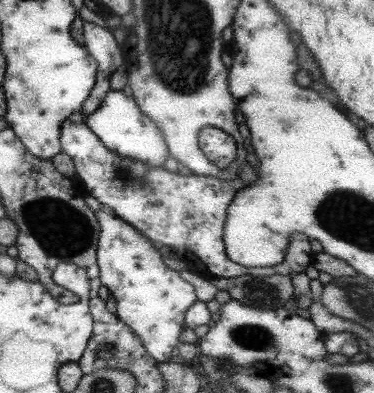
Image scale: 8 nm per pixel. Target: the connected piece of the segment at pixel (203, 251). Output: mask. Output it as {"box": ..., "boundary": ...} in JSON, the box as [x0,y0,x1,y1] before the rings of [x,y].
{"box":[59,119,314,279],"boundary":[[[68,119],[62,122],[59,142],[61,151],[71,159],[78,189],[83,194],[93,197],[104,209],[128,223],[148,241],[161,243],[179,252],[188,251],[190,255],[200,259],[200,267],[204,267],[204,271],[214,277],[228,279],[246,274],[278,274],[291,278],[311,265],[314,253],[309,240],[303,234],[290,235],[282,263],[272,267],[242,267],[226,257],[222,233],[228,203],[234,199],[234,193],[238,189],[248,187],[252,181],[258,181],[254,168],[248,164],[240,167],[238,177],[232,181],[170,173],[162,167],[146,167],[135,159],[112,153],[84,123],[74,124]]]}

